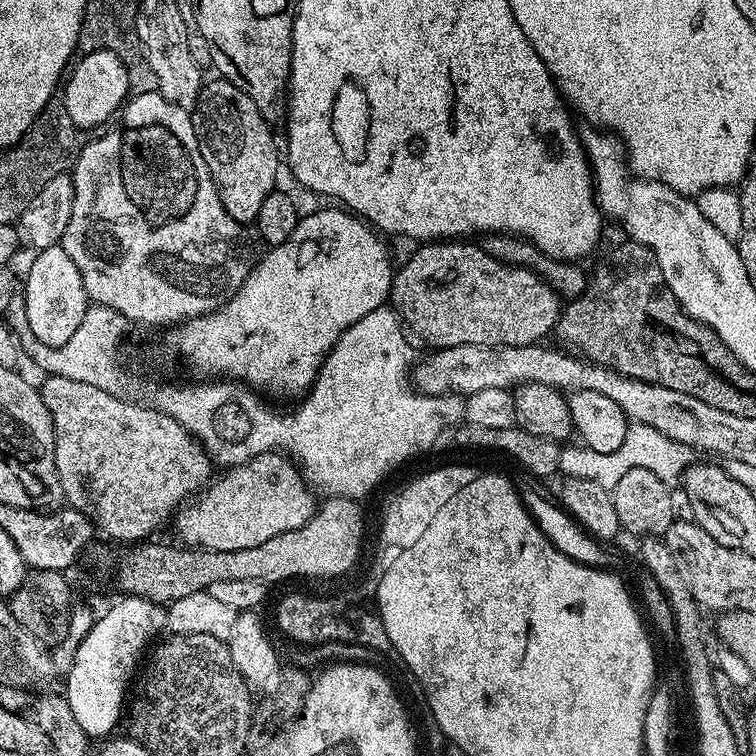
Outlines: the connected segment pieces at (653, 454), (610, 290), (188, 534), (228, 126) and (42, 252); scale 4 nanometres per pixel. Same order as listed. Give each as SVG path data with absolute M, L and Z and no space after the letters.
M629 423L626 430L626 438L622 441L622 446L613 453L600 454L585 446L578 448L561 447L560 450L560 472L568 478L586 478L590 482L598 482L598 486L611 490L618 486L622 474L627 474L629 470L641 468L650 470L650 474L658 474L662 482L672 486L683 477L684 469L693 463L694 452L688 445L654 430L654 426L645 424Z
M625 239L623 243L596 269L591 269L583 294L571 297L563 305L560 320L554 329L555 339L560 339L561 345L575 350L583 359L613 368L620 375L628 376L632 380L661 384L670 390L690 394L710 406L718 406L718 402L732 402L730 388L744 388L744 380L750 380L748 369L712 333L708 325L698 324L684 313L672 291L664 287L660 268L652 259L650 249L636 240Z
M275 450L251 457L245 464L229 467L225 472L228 473L221 480L213 479L175 513L176 536L181 545L210 550L250 550L250 546L262 546L262 542L270 542L270 538L278 534L298 530L310 522L317 510L317 497L299 467L287 455Z
M215 78L201 83L194 111L191 113L200 153L210 178L230 218L248 226L262 207L262 201L277 187L276 175L282 172L282 156L276 153L276 140L268 129L269 121L254 102L229 80Z
M60 244L41 248L33 256L36 257L28 268L28 277L22 280L22 305L29 330L46 346L68 347L70 338L76 336L78 326L82 326L90 310L82 274L78 266L74 266L74 258L70 258Z

